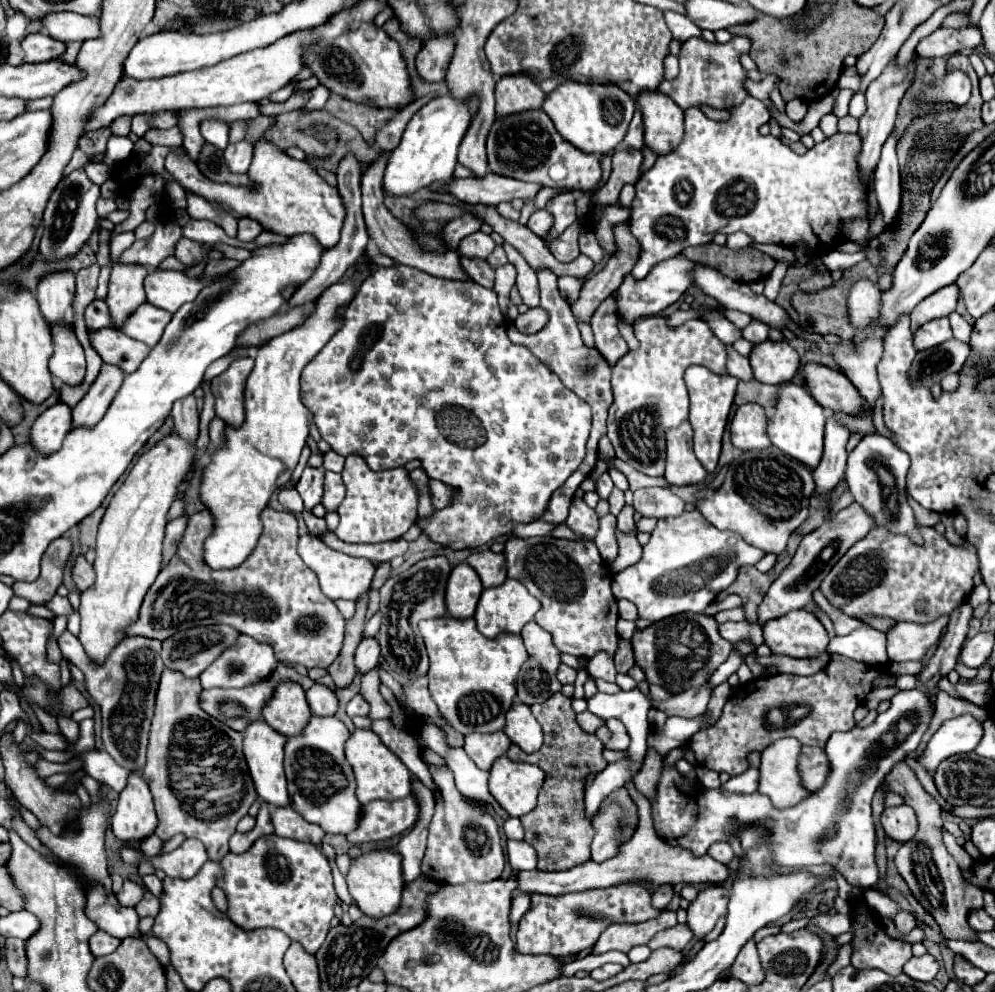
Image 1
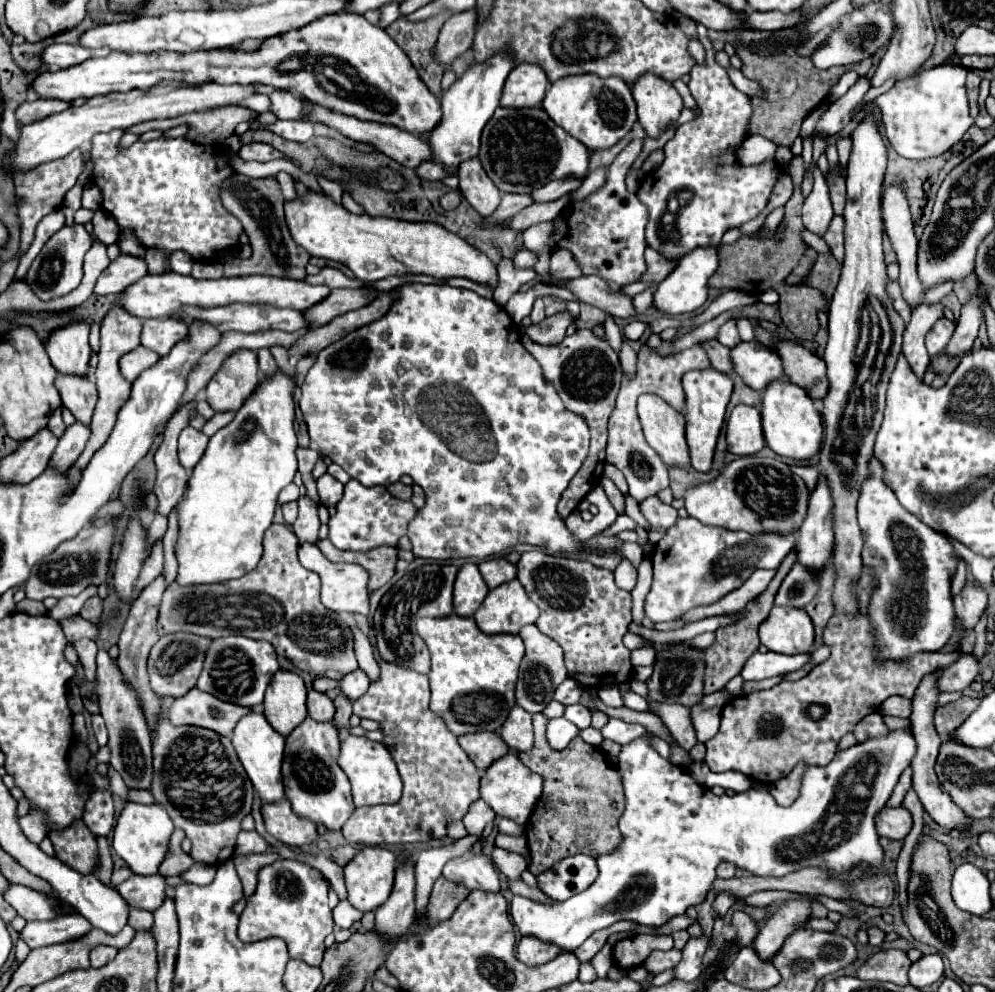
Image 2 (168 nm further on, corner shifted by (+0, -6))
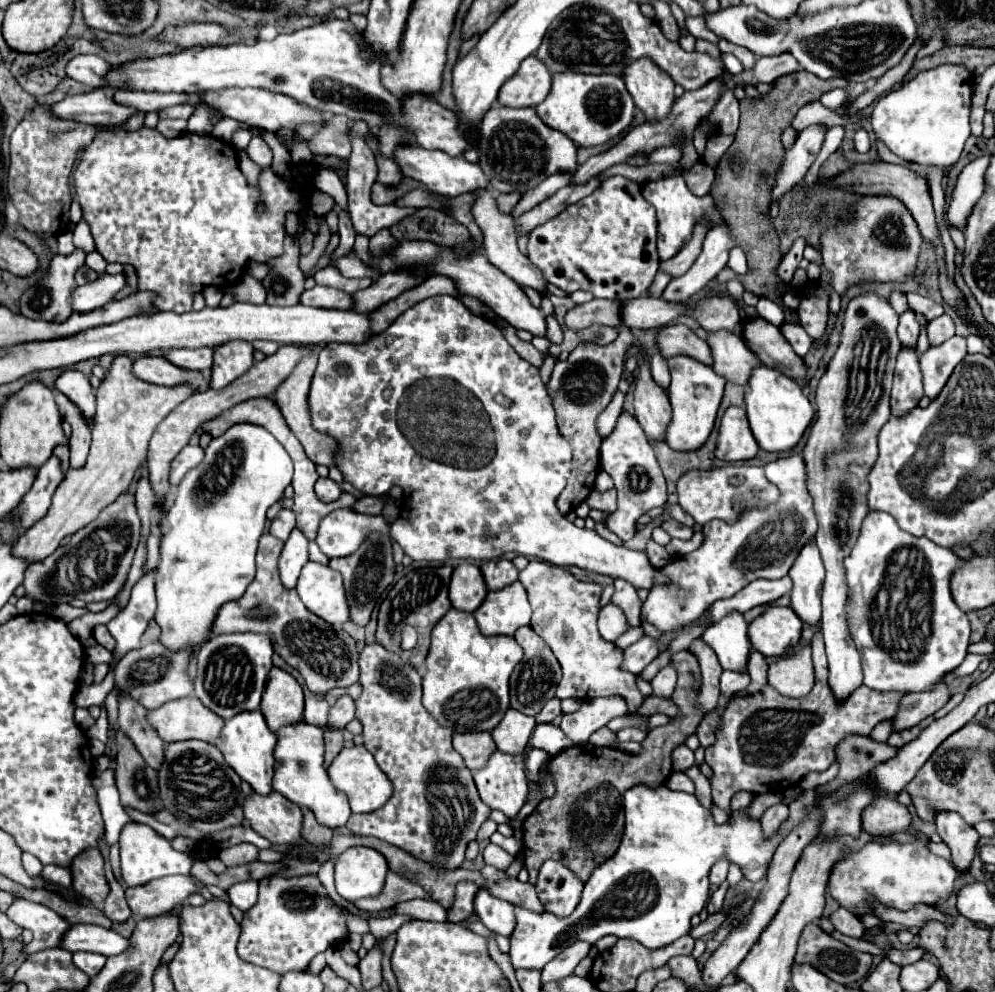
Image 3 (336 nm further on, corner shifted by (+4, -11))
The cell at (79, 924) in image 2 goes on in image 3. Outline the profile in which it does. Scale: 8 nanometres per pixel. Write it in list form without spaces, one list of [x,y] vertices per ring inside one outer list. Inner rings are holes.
[[[73,925],[63,937],[61,947],[67,951],[91,951],[105,957],[119,955],[131,947],[129,939],[121,937],[113,929],[103,929],[99,925]]]

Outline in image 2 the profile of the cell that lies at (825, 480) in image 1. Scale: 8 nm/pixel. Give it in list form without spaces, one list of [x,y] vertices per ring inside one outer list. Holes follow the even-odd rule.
[[[819,474],[819,482],[809,498],[807,518],[797,534],[797,562],[807,568],[823,570],[833,538],[833,496],[825,474]]]

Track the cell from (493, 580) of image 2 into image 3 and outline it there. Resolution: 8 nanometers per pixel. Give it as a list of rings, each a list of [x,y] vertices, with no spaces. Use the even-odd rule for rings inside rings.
[[[501,559],[501,561],[485,561],[481,563],[481,571],[487,583],[487,589],[503,589],[507,585],[511,585],[513,581],[517,581],[517,569],[511,561]]]

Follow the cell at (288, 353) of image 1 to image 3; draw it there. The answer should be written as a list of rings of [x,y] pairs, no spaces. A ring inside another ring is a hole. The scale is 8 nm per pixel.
[[[241,423],[227,429],[221,437],[211,439],[203,461],[181,479],[165,517],[161,559],[155,575],[157,611],[153,619],[161,627],[159,643],[169,651],[199,651],[213,635],[211,629],[221,605],[243,597],[255,577],[255,553],[257,541],[265,529],[265,513],[283,497],[283,489],[291,483],[291,475],[293,463],[283,445],[279,445],[269,431]]]

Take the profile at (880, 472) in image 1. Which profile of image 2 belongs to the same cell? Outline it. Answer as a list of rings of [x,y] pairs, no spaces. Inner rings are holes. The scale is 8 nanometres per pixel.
[[[875,456],[869,460],[867,472],[869,478],[861,484],[857,510],[865,540],[863,564],[873,568],[879,580],[867,614],[883,650],[881,658],[901,660],[921,650],[935,652],[945,646],[955,626],[949,586],[959,554],[955,554],[947,536],[927,528],[899,504],[895,492],[883,478],[885,466]]]

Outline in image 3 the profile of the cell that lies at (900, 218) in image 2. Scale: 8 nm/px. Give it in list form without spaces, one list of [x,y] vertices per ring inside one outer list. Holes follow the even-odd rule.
[[[909,309],[899,317],[899,341],[901,347],[905,349],[915,349],[917,347],[917,337],[919,337],[919,321],[917,315]]]

